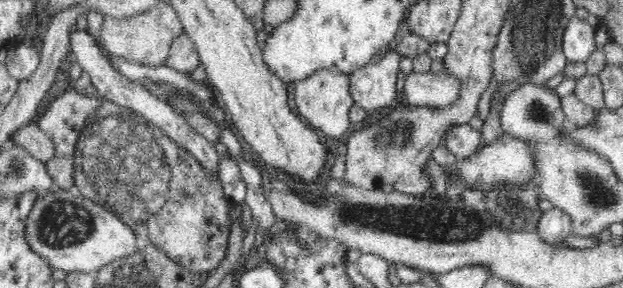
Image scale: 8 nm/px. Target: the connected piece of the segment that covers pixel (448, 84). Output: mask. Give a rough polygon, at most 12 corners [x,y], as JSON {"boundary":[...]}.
{"boundary":[[411,71],[404,92],[416,105],[450,106],[459,80]]}

